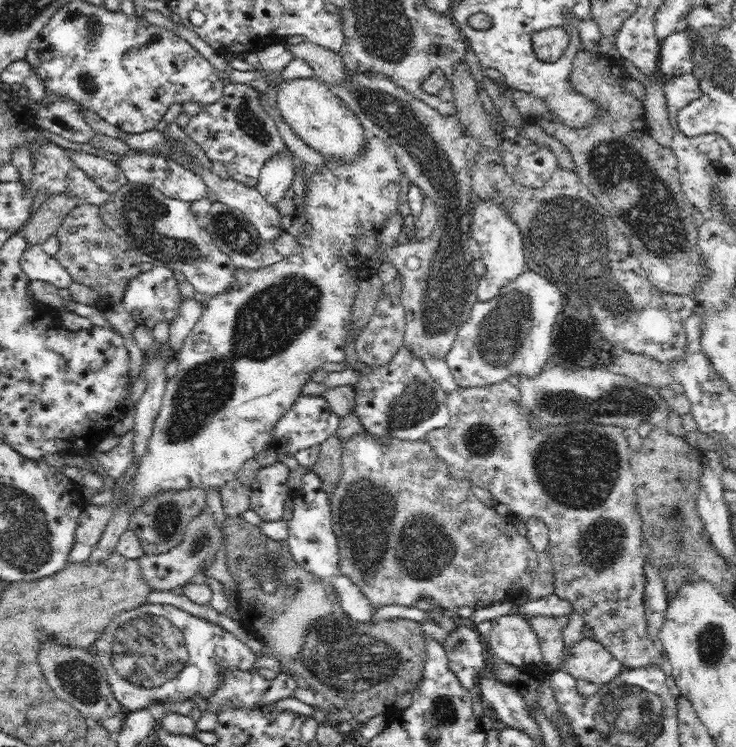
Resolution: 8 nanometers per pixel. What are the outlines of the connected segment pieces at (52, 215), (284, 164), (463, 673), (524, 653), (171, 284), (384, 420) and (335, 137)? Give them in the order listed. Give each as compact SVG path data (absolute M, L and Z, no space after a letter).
M53 195L46 198L40 207L33 211L20 232L29 245L40 245L48 236L57 234L58 227L64 218L80 201L68 195Z
M286 148L282 152L276 152L268 162L264 162L256 188L266 201L276 206L292 187L294 174L292 153Z
M457 626L443 642L450 660L450 671L458 677L465 689L476 688L488 669L483 638L476 629Z
M516 614L504 615L491 622L492 630L487 639L497 658L520 668L543 664L541 646L532 623Z
M153 266L150 271L141 272L138 276L135 276L130 280L123 296L124 308L133 316L133 319L137 322L137 325L153 330L155 326L161 321L166 320L171 325L172 321L177 317L180 303L183 301L183 297L176 285L176 277L174 270L170 267Z
M404 344L387 365L371 367L370 372L360 373L358 383L354 387L356 398L353 413L360 421L363 430L378 438L425 440L431 430L442 428L449 423L450 413L447 407L447 394L432 379L422 359L414 357L414 353Z
M304 78L286 81L277 88L277 114L286 121L290 129L299 136L310 148L319 150L325 158L341 158L346 162L352 162L360 156L364 148L366 131L361 126L360 120L346 107L342 99L336 97L328 84L321 84L314 78Z

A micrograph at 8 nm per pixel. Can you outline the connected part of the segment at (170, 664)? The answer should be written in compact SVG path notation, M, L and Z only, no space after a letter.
M144 604L118 614L94 643L104 666L114 697L127 712L142 710L152 702L184 702L194 694L212 696L224 681L223 669L249 672L254 670L256 654L233 633L207 619L196 617L170 604Z

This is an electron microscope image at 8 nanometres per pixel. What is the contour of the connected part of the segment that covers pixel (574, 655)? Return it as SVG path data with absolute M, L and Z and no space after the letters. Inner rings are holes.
M584 638L571 649L567 658L562 656L566 663L566 672L574 680L590 681L598 686L611 683L622 672L622 664L608 649L593 638Z

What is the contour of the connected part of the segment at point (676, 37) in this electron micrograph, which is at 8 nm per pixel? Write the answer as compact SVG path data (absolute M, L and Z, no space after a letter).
M684 29L664 38L659 54L659 69L661 75L681 76L694 71L692 39Z

